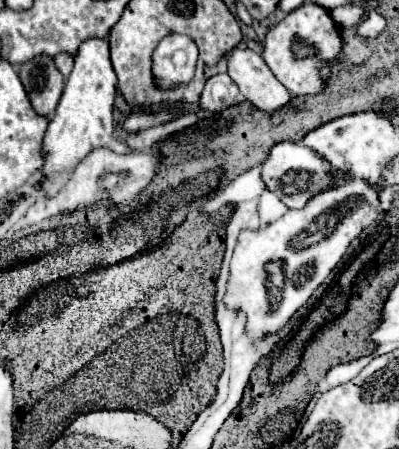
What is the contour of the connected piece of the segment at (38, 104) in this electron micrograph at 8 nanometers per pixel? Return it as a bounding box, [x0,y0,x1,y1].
[20,54,64,116]

